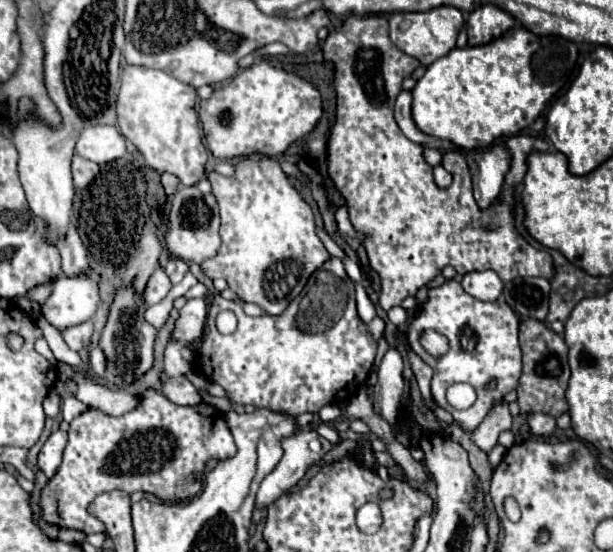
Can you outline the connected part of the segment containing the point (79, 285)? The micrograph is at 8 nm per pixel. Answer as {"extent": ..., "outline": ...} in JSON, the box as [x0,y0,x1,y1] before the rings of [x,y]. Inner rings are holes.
{"extent":[42,273,98,329],"outline":[[[80,273],[80,275],[60,275],[52,283],[52,293],[42,305],[42,315],[48,323],[52,323],[56,329],[66,329],[70,325],[78,325],[82,321],[88,321],[94,317],[98,307],[98,283],[94,281],[92,273]]]}

